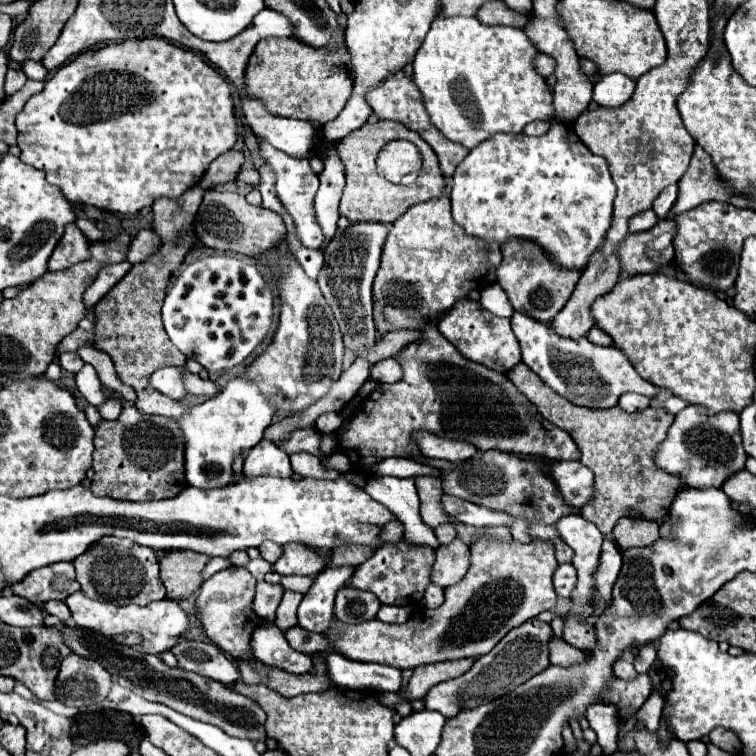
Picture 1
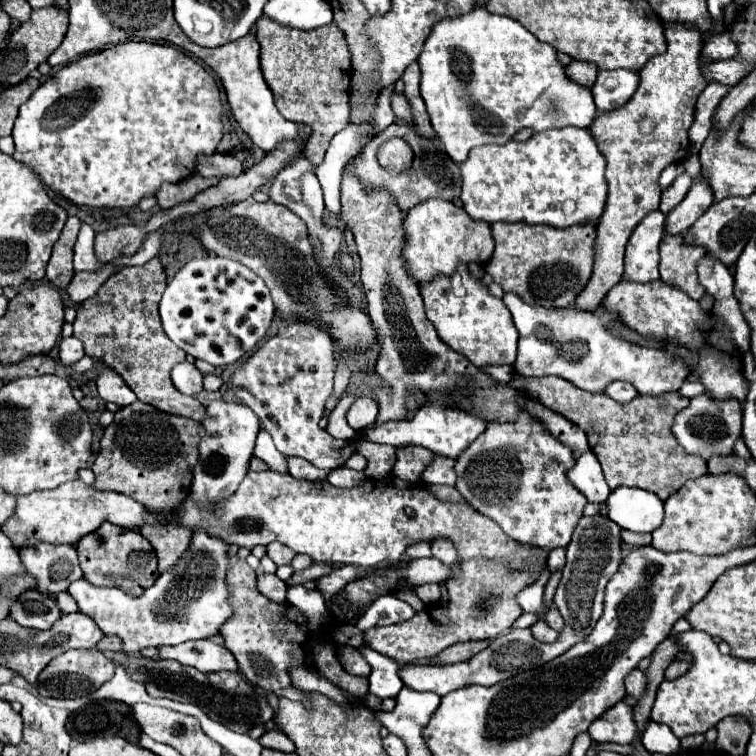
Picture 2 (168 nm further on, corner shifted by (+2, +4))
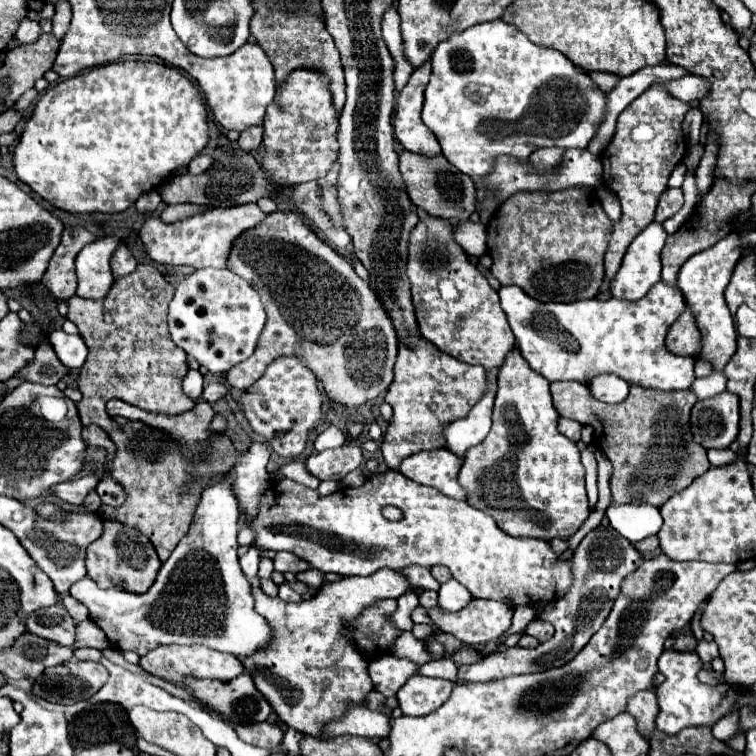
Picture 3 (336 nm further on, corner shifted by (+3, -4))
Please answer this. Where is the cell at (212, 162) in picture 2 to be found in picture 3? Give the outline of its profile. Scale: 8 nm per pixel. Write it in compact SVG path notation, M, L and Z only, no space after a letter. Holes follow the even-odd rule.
M198 155L198 157L194 157L194 159L190 161L188 171L198 175L198 173L204 173L210 165L212 165L212 157L210 157L210 155Z

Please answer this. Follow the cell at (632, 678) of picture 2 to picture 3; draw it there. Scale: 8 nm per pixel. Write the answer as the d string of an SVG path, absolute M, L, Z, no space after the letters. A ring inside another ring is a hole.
M652 689L636 693L634 697L630 697L626 705L626 713L630 713L636 719L638 733L648 739L648 735L656 729L656 715L658 715L656 693Z

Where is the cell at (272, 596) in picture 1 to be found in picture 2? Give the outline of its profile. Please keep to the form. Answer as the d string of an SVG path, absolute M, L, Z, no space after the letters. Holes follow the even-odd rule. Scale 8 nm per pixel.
M261 573L261 575L257 577L257 589L259 589L259 593L265 595L269 601L273 601L273 603L285 603L287 583L283 583L277 575Z

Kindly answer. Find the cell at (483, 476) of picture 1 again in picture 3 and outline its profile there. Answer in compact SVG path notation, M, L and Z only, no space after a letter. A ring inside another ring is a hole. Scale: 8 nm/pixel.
M518 347L512 349L498 373L498 393L492 413L492 429L480 445L474 445L464 455L458 481L468 489L468 503L494 517L512 537L536 537L550 541L554 537L568 539L590 515L590 505L584 487L584 467L580 463L580 451L576 441L570 441L558 433L558 411L552 405L550 383L530 369Z

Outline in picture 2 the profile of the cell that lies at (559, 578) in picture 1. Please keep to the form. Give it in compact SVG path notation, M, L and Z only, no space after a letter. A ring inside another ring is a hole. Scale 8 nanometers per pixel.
M553 549L553 551L549 551L549 557L547 557L549 573L563 571L563 565L565 565L565 549Z

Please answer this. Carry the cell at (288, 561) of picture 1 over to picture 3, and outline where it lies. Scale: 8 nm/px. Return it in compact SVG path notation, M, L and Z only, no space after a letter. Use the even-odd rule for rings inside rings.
M310 569L310 571L298 573L296 579L302 581L302 583L306 583L306 585L310 585L310 589L320 589L320 585L324 583L324 575L318 569Z

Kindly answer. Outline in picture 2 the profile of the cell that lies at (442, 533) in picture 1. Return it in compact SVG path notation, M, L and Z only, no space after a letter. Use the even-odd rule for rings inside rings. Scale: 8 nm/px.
M437 537L431 543L433 549L433 557L437 557L443 563L455 563L457 561L457 549L453 545L453 541L447 541L445 537Z

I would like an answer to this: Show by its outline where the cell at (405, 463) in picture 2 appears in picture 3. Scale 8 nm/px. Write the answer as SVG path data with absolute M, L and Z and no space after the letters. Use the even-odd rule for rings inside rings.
M418 337L414 345L402 345L398 343L398 359L394 365L394 381L386 391L386 401L394 409L394 419L388 425L388 431L382 441L382 455L388 469L398 469L400 461L408 455L430 451L442 447L442 425L448 425L450 421L462 419L468 415L468 411L474 407L474 403L484 395L486 391L486 369L480 365L468 365L462 361L456 361L454 357L442 353L432 345L430 341Z

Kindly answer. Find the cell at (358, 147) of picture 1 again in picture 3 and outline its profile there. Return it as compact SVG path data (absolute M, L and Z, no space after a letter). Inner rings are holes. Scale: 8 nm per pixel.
M400 151L400 171L408 185L408 195L412 203L420 209L424 209L430 215L438 215L442 219L452 221L468 221L470 215L476 211L476 187L474 181L460 173L444 155L438 157L424 157L410 151Z

